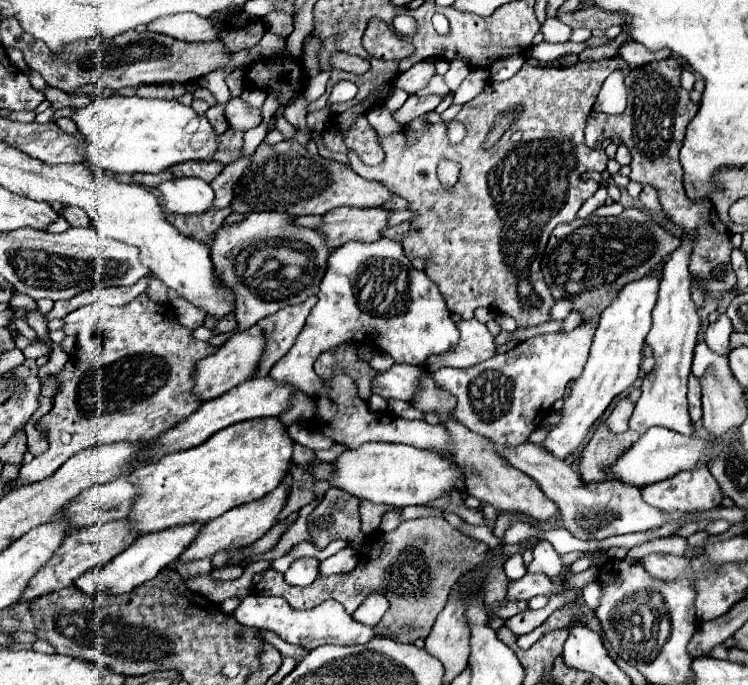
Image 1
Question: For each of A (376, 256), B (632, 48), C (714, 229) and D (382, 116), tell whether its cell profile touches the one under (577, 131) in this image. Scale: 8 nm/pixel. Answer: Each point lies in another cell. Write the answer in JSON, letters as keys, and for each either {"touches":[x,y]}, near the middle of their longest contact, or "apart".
{"A":{"touches":[439,290]},"B":{"touches":[625,60]},"C":{"touches":[584,135]},"D":{"touches":[390,135]}}

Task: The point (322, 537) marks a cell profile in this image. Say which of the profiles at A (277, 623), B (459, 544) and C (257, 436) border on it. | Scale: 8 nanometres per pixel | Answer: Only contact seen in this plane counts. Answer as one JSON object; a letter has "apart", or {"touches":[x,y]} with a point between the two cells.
{"A":"apart","B":{"touches":[368,549]},"C":"apart"}

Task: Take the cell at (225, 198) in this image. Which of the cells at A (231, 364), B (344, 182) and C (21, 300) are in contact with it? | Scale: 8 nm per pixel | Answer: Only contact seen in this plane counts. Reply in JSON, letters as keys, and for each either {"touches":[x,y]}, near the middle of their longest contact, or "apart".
{"A":"apart","B":{"touches":[238,181]},"C":"apart"}

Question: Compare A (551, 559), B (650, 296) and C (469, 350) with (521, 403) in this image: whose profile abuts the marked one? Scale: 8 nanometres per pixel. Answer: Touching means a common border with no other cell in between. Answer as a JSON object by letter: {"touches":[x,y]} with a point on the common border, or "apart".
{"A":"apart","B":{"touches":[585,362]},"C":{"touches":[463,367]}}

